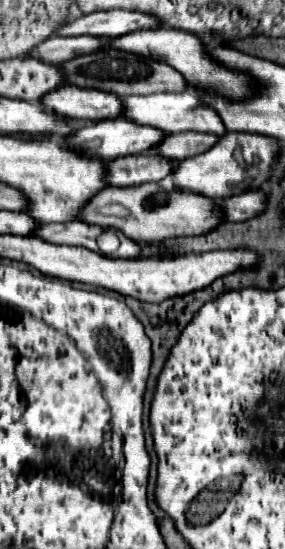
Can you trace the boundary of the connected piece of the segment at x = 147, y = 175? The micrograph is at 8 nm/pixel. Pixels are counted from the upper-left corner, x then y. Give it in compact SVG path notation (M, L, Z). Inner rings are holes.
M136 154L136 156L124 156L108 162L108 176L104 176L104 182L108 186L136 186L144 182L160 182L172 172L172 160L162 158L158 154Z

